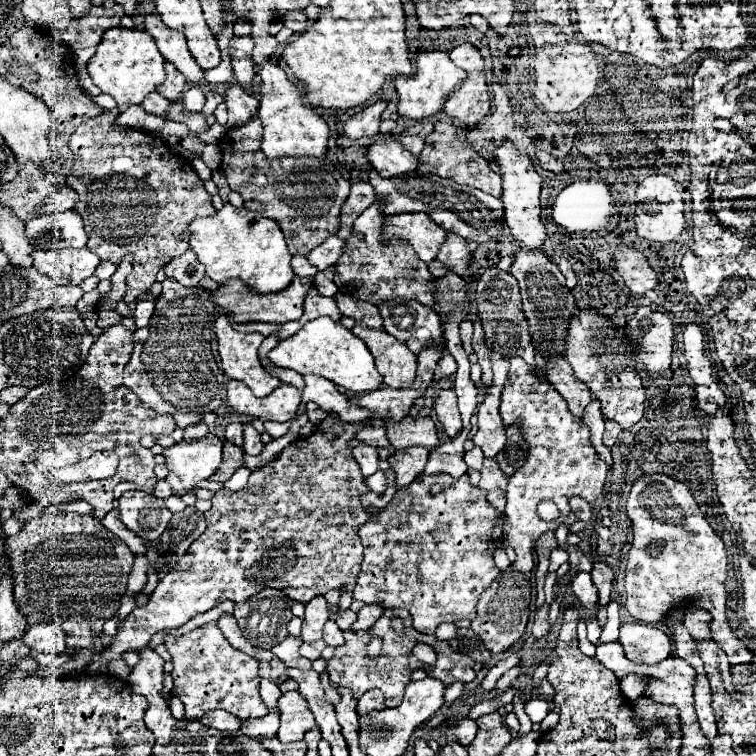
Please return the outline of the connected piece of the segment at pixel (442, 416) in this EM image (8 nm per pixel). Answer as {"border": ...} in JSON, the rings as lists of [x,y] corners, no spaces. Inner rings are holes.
{"border":[[[443,389],[437,393],[435,415],[447,437],[455,437],[461,431],[461,413],[457,409],[457,397],[453,389]]]}

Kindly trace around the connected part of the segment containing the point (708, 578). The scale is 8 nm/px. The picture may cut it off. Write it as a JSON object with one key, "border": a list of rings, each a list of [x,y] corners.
{"border":[[[665,473],[641,475],[631,487],[631,493],[627,499],[627,513],[629,513],[629,519],[633,521],[633,535],[635,535],[633,547],[629,551],[627,569],[625,569],[625,601],[627,601],[625,609],[629,611],[629,615],[641,623],[653,623],[653,619],[663,619],[663,615],[667,615],[673,607],[685,607],[685,609],[705,607],[711,613],[711,623],[709,623],[711,637],[727,653],[729,663],[731,665],[747,663],[747,661],[741,661],[739,637],[733,633],[727,621],[725,547],[723,547],[723,541],[715,535],[715,531],[707,523],[707,519],[703,517],[689,487]]]}

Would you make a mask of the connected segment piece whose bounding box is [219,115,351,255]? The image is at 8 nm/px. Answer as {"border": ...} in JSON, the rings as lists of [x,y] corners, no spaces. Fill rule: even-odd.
{"border":[[[257,115],[241,127],[229,127],[221,137],[221,171],[229,187],[245,197],[245,207],[279,223],[291,255],[309,255],[313,247],[335,235],[339,211],[347,199],[351,183],[337,171],[327,157],[295,157],[295,171],[285,171],[279,159],[267,159],[259,147],[263,137]]]}

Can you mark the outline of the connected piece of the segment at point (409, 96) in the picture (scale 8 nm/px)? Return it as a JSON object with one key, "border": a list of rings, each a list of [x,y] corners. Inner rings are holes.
{"border":[[[419,51],[415,63],[417,63],[417,67],[415,67],[413,77],[395,77],[395,89],[399,93],[397,113],[421,121],[429,115],[435,115],[439,109],[443,109],[445,99],[451,93],[455,93],[455,89],[459,89],[459,85],[463,85],[465,71],[461,67],[457,67],[449,59],[449,55],[443,51]]]}

